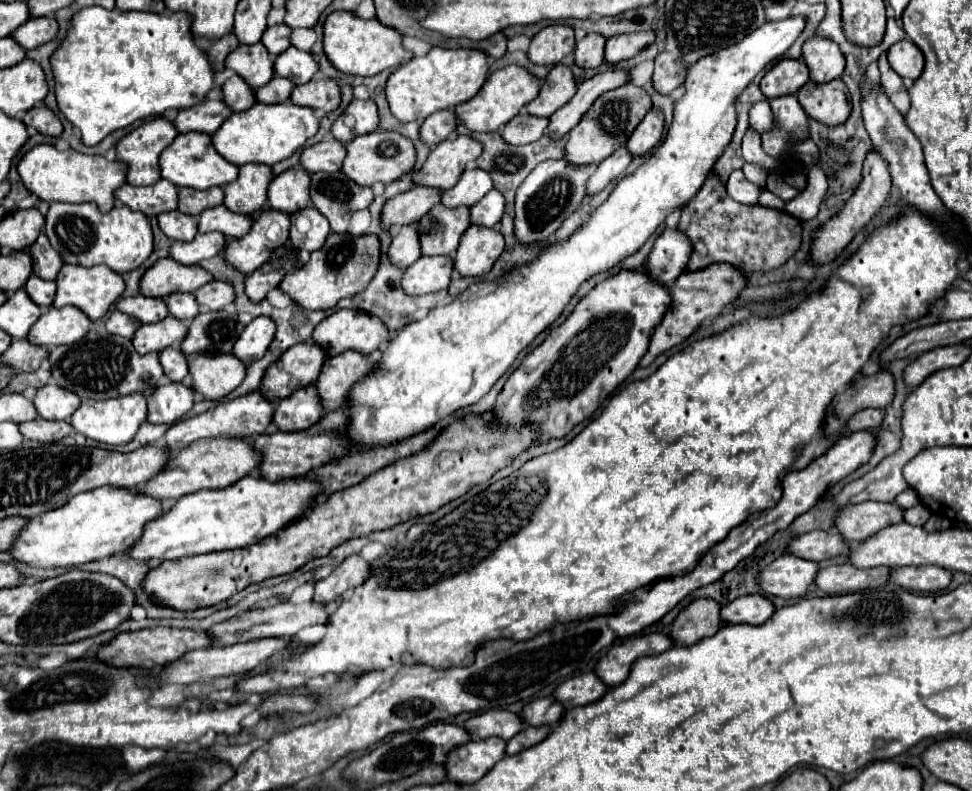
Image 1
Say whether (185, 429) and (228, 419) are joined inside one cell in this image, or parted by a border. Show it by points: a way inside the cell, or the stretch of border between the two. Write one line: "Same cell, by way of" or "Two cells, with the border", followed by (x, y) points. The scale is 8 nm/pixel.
Same cell, by way of (209, 425)

